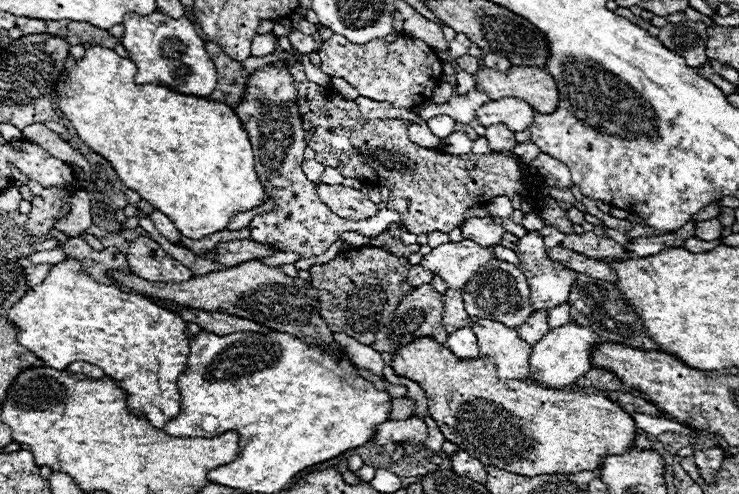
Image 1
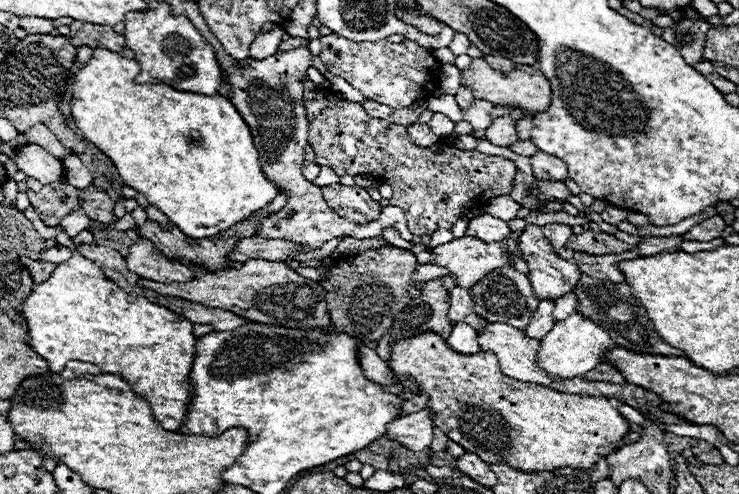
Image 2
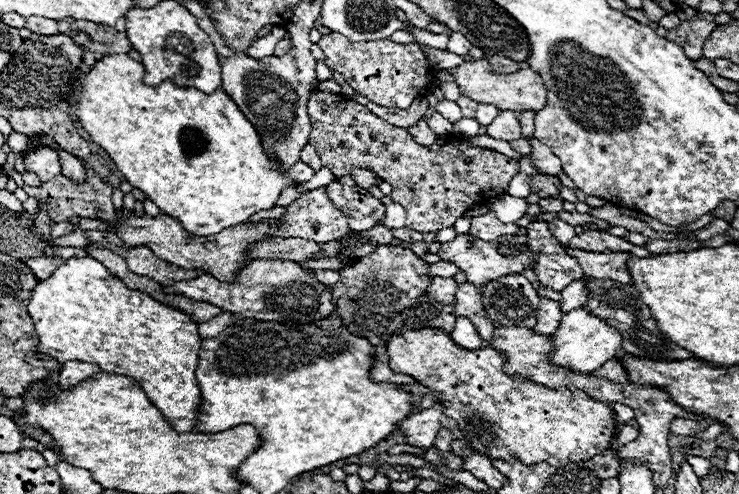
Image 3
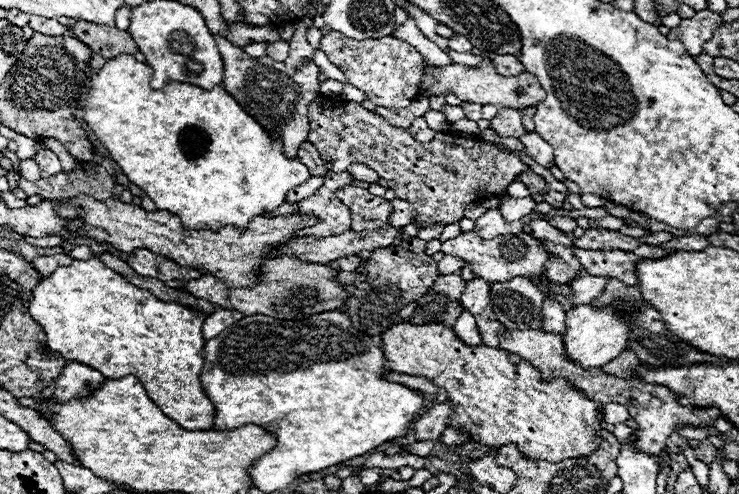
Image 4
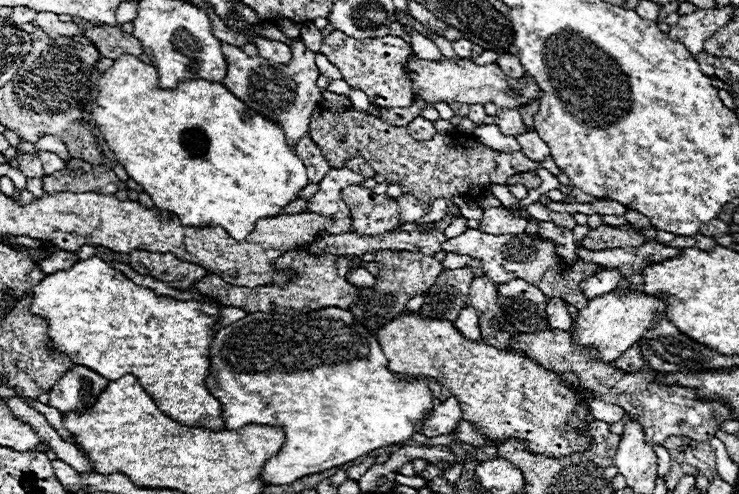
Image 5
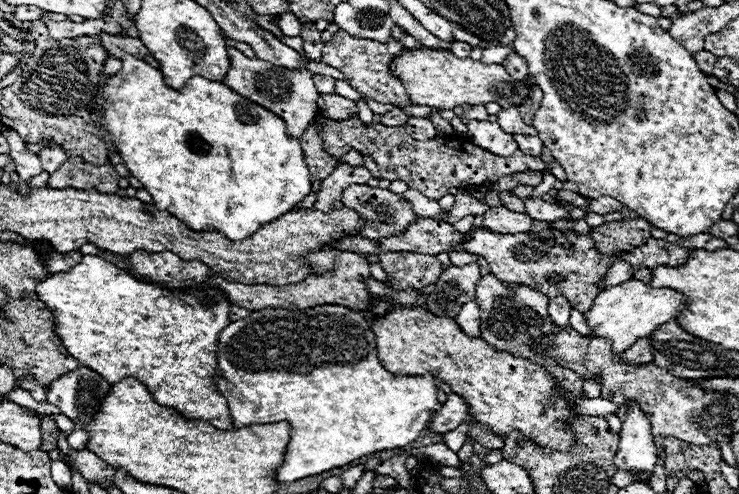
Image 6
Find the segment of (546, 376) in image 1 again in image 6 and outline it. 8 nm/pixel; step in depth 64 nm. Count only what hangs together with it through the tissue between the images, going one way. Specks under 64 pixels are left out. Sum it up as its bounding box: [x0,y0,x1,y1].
[584,280,684,356]

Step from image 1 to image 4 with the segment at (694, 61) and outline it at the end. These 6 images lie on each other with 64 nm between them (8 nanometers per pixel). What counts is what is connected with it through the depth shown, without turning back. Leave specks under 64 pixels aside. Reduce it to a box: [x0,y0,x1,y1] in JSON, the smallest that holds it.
[668,10,722,58]

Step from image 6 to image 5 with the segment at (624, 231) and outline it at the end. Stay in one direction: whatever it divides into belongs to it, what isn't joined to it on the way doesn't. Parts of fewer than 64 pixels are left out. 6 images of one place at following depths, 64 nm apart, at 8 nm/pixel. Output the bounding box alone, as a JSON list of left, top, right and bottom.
[580,226,646,250]

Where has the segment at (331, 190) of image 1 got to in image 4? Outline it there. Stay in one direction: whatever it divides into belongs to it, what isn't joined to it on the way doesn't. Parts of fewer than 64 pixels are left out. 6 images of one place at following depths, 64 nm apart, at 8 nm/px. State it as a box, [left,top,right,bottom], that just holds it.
[334,184,392,232]

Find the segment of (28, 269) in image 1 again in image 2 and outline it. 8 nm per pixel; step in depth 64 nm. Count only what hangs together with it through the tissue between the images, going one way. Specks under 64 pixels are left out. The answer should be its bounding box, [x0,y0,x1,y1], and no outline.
[20,258,56,284]

